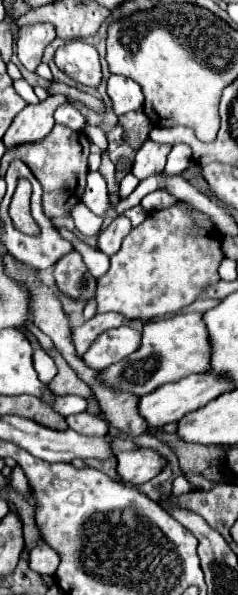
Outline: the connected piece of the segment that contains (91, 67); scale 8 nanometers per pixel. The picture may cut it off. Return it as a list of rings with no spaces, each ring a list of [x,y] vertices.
[[[80,39],[58,47],[54,53],[54,63],[72,81],[82,83],[90,89],[96,89],[102,81],[102,67],[96,47]]]

